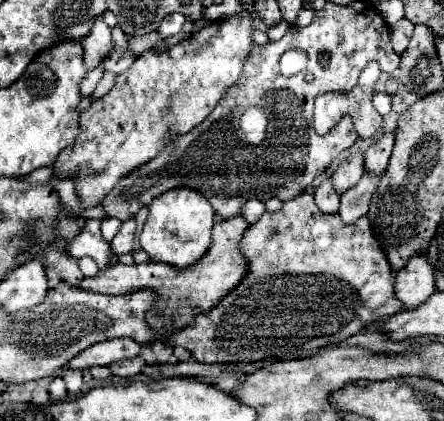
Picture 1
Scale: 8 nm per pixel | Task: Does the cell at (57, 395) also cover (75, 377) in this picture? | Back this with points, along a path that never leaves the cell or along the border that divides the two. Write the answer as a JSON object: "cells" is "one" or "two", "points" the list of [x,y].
{"cells":"two","points":[[59,374],[64,378],[64,381],[66,382],[69,397]]}

